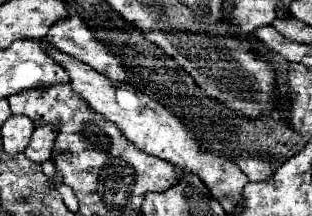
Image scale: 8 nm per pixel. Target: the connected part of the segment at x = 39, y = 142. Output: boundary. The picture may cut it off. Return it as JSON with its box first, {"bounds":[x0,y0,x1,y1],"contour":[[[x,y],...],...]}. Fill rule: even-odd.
{"bounds":[25,124,57,162],"contour":[[[41,124],[35,128],[29,146],[25,148],[25,156],[29,156],[29,160],[33,162],[45,162],[51,158],[51,150],[53,150],[53,142],[57,136],[57,126],[55,124]]]}

